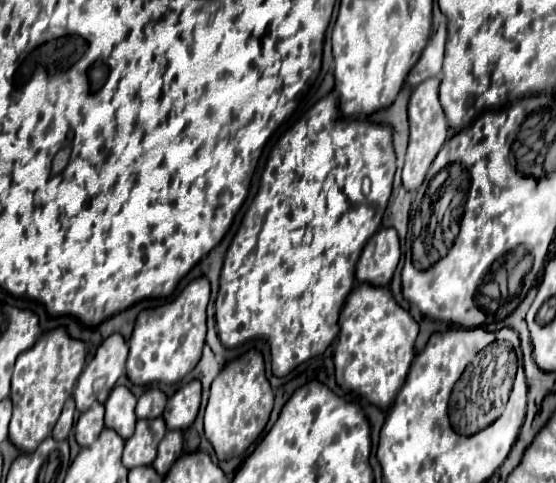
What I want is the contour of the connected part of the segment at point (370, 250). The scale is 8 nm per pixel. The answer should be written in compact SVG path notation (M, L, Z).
M381 227L365 245L357 263L357 281L371 283L375 287L389 285L395 267L399 263L399 235L393 227Z

